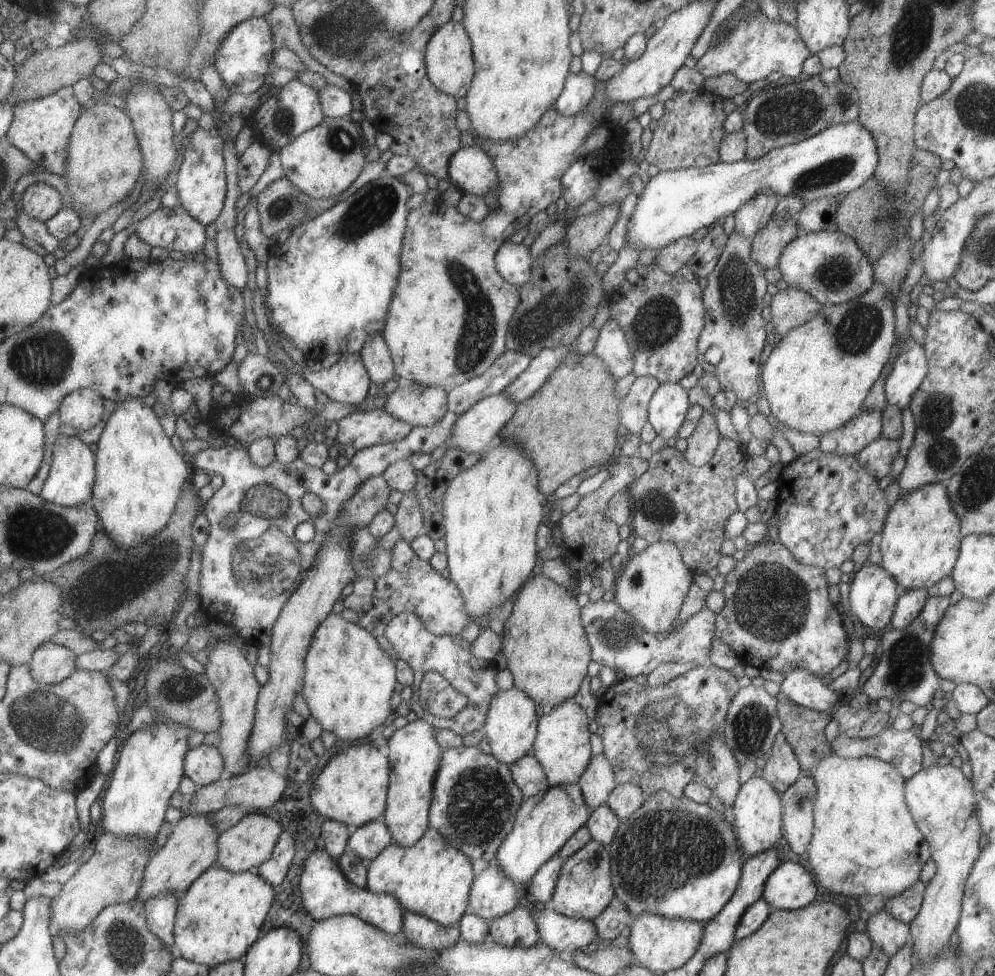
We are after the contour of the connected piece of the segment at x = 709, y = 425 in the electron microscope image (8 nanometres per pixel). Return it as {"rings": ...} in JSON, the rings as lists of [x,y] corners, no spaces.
{"rings":[[[704,411],[692,436],[687,438],[688,446],[683,452],[686,460],[695,467],[706,464],[712,458],[720,437],[713,413]]]}

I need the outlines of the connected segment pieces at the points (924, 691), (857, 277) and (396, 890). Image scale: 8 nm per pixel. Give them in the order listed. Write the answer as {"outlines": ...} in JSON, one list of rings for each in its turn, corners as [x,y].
{"outlines":[[[[950,596],[929,597],[920,614],[906,628],[888,630],[882,634],[878,641],[878,666],[860,689],[869,696],[872,703],[880,698],[887,698],[892,706],[900,706],[901,700],[909,700],[918,707],[924,707],[937,696],[941,678],[930,660],[930,643],[937,622],[949,606]]],[[[838,229],[800,232],[784,247],[777,266],[788,286],[810,293],[822,307],[844,304],[868,292],[876,282],[873,263],[852,237]]],[[[430,827],[412,846],[400,846],[392,841],[368,863],[367,887],[373,893],[388,893],[398,897],[404,911],[431,918],[444,926],[458,925],[468,912],[471,884],[475,879],[471,858],[458,850]]]]}

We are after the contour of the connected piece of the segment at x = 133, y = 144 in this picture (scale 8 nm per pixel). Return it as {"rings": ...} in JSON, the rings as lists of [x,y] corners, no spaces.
{"rings":[[[104,102],[90,103],[89,107],[81,111],[80,118],[75,122],[69,138],[64,179],[68,184],[69,193],[72,195],[74,202],[72,206],[63,206],[63,208],[72,207],[80,218],[85,214],[98,216],[103,210],[122,201],[130,192],[132,193],[143,166],[144,160],[139,140],[128,112]]]}

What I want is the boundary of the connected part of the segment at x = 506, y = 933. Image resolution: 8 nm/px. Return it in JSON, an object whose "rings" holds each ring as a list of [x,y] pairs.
{"rings":[[[516,905],[510,912],[489,922],[490,940],[504,945],[531,947],[541,941],[534,911]]]}

